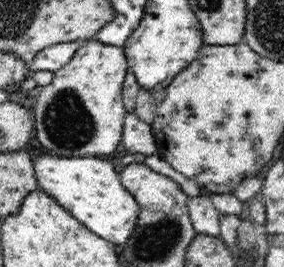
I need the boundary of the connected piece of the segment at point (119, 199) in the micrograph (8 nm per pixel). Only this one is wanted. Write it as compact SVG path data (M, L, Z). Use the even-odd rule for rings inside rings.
M42 155L34 162L39 188L48 192L95 235L114 244L126 244L140 218L140 203L119 179L112 162L102 156L56 157Z

